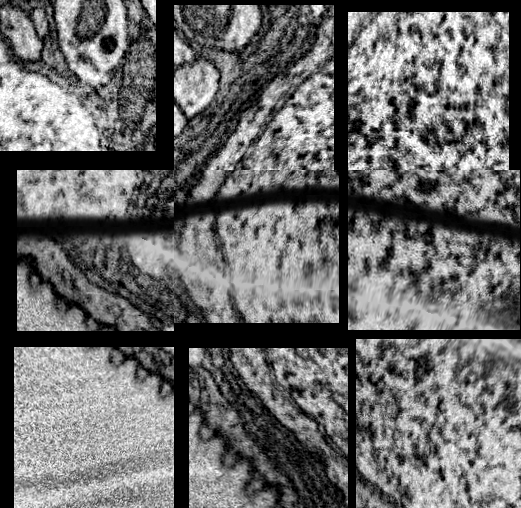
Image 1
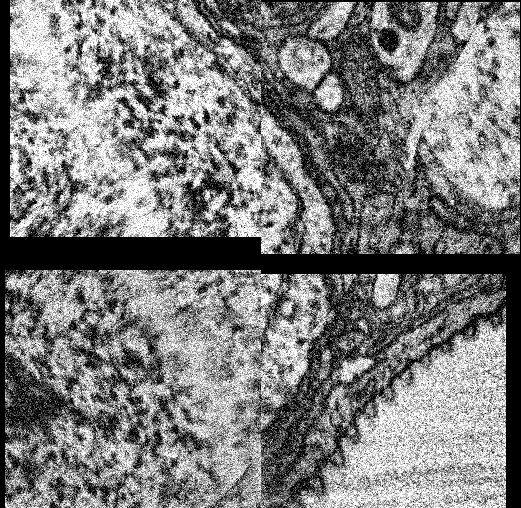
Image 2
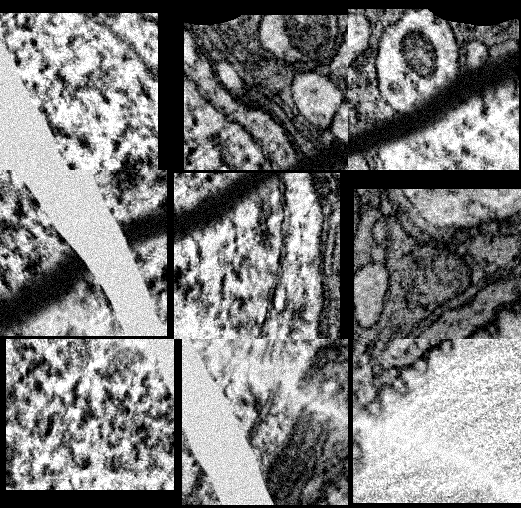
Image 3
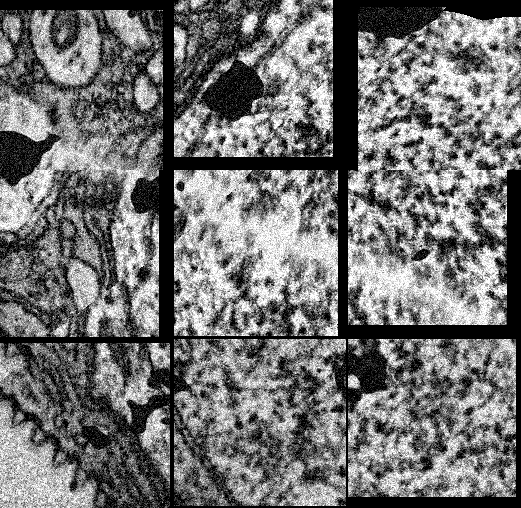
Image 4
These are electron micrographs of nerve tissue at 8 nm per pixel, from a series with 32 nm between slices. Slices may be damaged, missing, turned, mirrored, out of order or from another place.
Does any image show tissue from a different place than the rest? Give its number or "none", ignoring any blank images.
none

